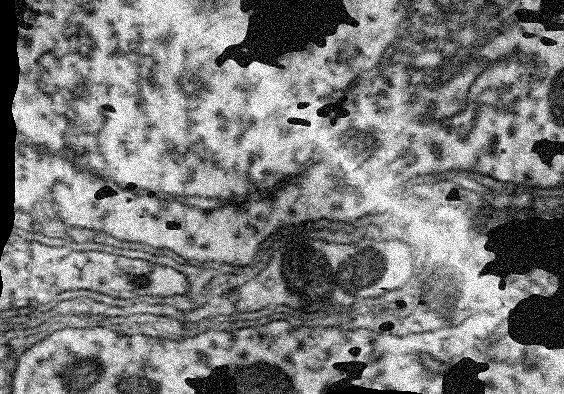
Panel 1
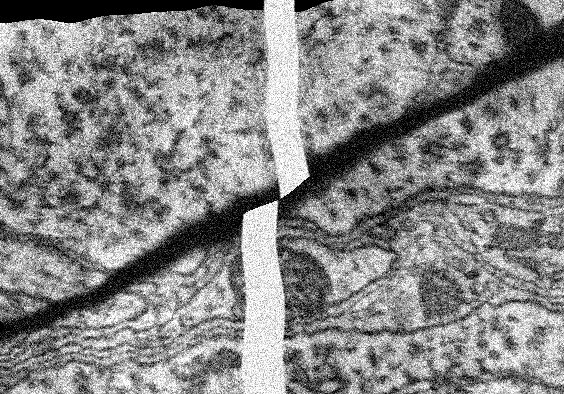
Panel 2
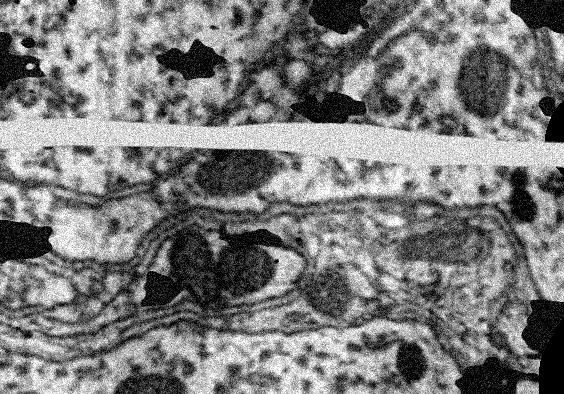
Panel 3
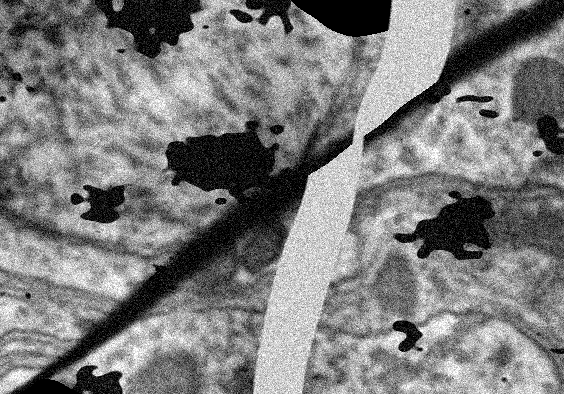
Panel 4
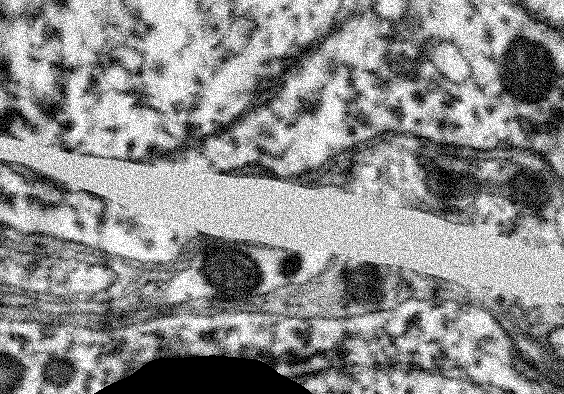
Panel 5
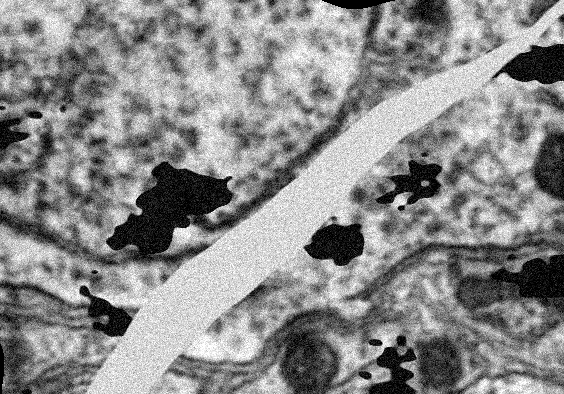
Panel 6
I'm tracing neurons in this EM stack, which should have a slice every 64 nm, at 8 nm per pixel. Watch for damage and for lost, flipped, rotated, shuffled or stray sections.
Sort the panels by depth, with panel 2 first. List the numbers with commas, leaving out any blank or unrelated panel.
2, 6, 5, 4, 1, 3

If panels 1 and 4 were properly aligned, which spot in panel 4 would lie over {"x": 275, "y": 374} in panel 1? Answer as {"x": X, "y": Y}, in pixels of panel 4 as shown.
{"x": 190, "y": 359}

